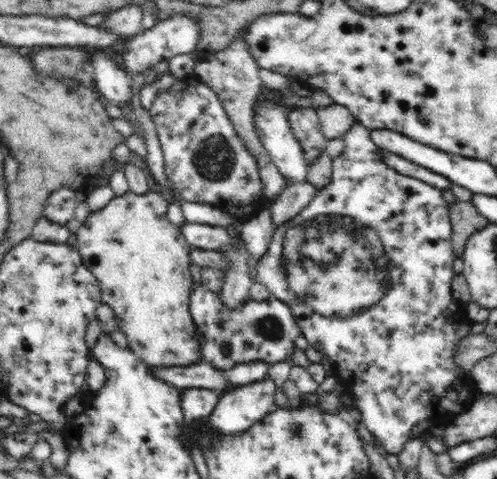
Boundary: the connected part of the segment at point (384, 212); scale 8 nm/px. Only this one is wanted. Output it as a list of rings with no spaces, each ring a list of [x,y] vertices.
[[[359,121],[352,124],[352,128],[342,138],[345,144],[343,152],[333,158],[328,186],[321,188],[290,223],[282,223],[275,228],[268,250],[253,263],[253,270],[257,276],[256,280],[266,286],[270,296],[286,302],[292,309],[301,334],[306,337],[310,346],[319,353],[326,354],[334,363],[337,379],[350,394],[366,428],[381,442],[388,453],[397,455],[403,449],[404,443],[411,440],[412,430],[416,424],[429,422],[429,433],[434,425],[447,426],[456,416],[467,412],[481,393],[471,378],[465,372],[461,372],[455,364],[457,345],[460,340],[470,335],[474,322],[466,316],[465,307],[452,297],[452,278],[455,275],[452,262],[455,255],[452,251],[449,205],[442,197],[440,189],[388,167],[382,161],[382,149],[376,146],[371,138],[371,132]]]

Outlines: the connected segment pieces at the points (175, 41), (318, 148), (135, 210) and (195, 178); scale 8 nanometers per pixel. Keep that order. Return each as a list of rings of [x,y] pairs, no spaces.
[[[174,14],[157,21],[150,29],[144,29],[124,42],[122,60],[128,74],[146,74],[150,66],[169,60],[176,54],[192,54],[200,38],[200,22],[188,14]]]
[[[313,107],[290,109],[287,111],[292,133],[300,141],[304,159],[308,166],[324,153],[327,139],[323,136],[320,119]]]
[[[128,191],[122,196],[114,195],[114,197],[99,210],[92,211],[77,230],[77,248],[80,256],[83,258],[84,265],[88,267],[88,270],[92,272],[92,275],[96,277],[96,280],[100,283],[100,300],[104,304],[110,305],[114,316],[120,318],[118,323],[119,330],[124,333],[129,341],[129,350],[132,350],[137,356],[147,365],[149,368],[172,368],[172,366],[192,366],[192,364],[198,364],[202,362],[202,350],[200,348],[200,342],[198,335],[196,335],[195,324],[193,323],[190,311],[189,311],[189,296],[194,284],[192,275],[188,266],[192,263],[190,258],[190,246],[186,242],[184,235],[181,233],[180,227],[172,224],[167,217],[167,206],[169,203],[158,192],[146,191],[145,193],[133,193]]]
[[[196,76],[179,79],[169,89],[158,91],[149,108],[152,122],[158,131],[164,157],[164,170],[167,178],[173,183],[179,194],[188,202],[200,202],[217,206],[230,215],[245,216],[248,206],[254,206],[265,200],[264,185],[258,173],[258,163],[248,151],[246,143],[232,126],[226,109],[215,91],[210,89]]]

